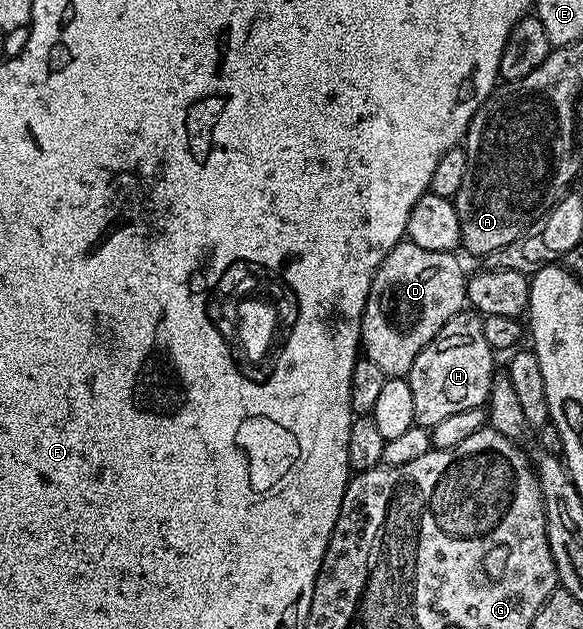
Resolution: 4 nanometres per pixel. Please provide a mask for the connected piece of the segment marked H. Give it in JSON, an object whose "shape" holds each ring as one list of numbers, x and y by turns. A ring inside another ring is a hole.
{"shape":[[461,310,457,316,444,323,436,339,431,340,414,358,414,366,410,366,406,379,410,394,414,394,414,421,419,427,431,430,438,422,442,422,442,418,450,418,450,414,458,414,458,410,481,407,487,401,494,387,494,353,486,342,486,334,482,334,483,325,483,319,475,311]]}

